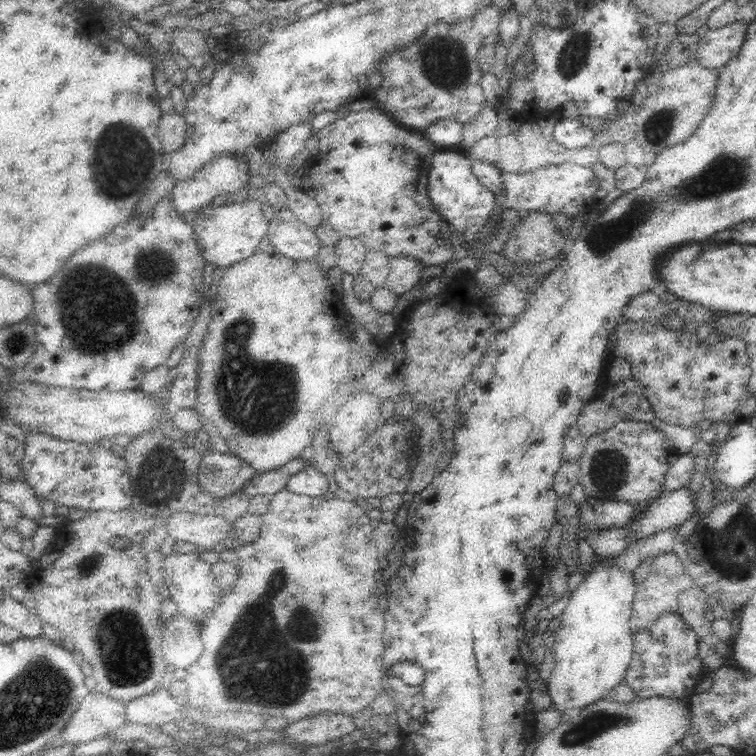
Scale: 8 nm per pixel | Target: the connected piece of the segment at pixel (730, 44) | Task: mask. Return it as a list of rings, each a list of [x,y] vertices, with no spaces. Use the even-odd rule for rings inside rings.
[[[738,20],[722,28],[704,29],[697,44],[695,59],[702,68],[723,69],[732,58],[738,56],[746,41],[748,20]]]

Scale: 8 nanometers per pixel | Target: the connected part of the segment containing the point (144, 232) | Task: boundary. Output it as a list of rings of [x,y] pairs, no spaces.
[[[166,196],[166,198],[162,198],[154,208],[150,208],[146,210],[146,212],[142,212],[142,214],[133,214],[130,220],[127,221],[128,224],[124,224],[122,228],[114,228],[108,236],[104,236],[104,238],[100,238],[100,240],[96,240],[94,244],[88,244],[88,246],[84,246],[84,248],[80,248],[66,264],[64,264],[64,268],[56,274],[56,276],[52,276],[52,279],[49,279],[48,282],[42,282],[42,284],[37,284],[32,286],[32,295],[34,298],[34,311],[32,313],[31,321],[32,325],[35,328],[35,341],[36,341],[36,350],[34,354],[30,357],[30,360],[25,364],[24,368],[20,368],[20,370],[15,370],[12,374],[12,378],[14,381],[18,383],[22,383],[28,381],[32,384],[40,384],[48,387],[57,387],[57,388],[64,388],[64,389],[76,389],[76,390],[88,390],[88,391],[114,391],[114,392],[122,392],[122,391],[129,391],[134,389],[139,389],[141,386],[142,380],[144,376],[150,372],[150,370],[154,370],[157,368],[156,366],[160,366],[161,364],[165,364],[166,360],[168,360],[168,356],[170,356],[170,352],[176,348],[178,345],[182,345],[183,342],[186,340],[186,337],[189,335],[191,328],[193,327],[194,321],[198,318],[200,310],[198,310],[198,306],[201,306],[202,300],[204,297],[204,289],[206,288],[209,282],[209,273],[204,263],[204,256],[201,254],[200,245],[198,245],[198,241],[196,241],[196,232],[192,228],[190,223],[190,217],[183,216],[179,212],[176,212],[172,206],[171,198]]]

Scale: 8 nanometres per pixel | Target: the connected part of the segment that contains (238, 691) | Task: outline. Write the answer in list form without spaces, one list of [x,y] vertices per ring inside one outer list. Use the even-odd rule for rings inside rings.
[[[287,488],[272,495],[272,500],[267,511],[260,516],[262,527],[258,540],[244,544],[236,550],[236,566],[238,566],[238,582],[232,588],[232,592],[226,592],[224,598],[219,600],[218,606],[198,624],[200,639],[203,643],[203,651],[200,660],[189,666],[184,674],[177,678],[183,695],[190,699],[190,704],[196,708],[208,708],[216,712],[236,710],[236,712],[256,712],[266,714],[272,722],[285,721],[287,724],[314,717],[318,714],[342,714],[360,716],[366,713],[367,706],[386,690],[387,685],[395,678],[389,672],[383,670],[382,660],[384,654],[383,632],[385,628],[384,608],[378,608],[378,596],[384,596],[383,575],[387,572],[390,562],[380,554],[376,541],[373,539],[375,522],[377,520],[373,507],[353,498],[342,496],[338,493],[329,494],[327,497],[302,496],[290,492]],[[284,568],[282,574],[276,572]]]

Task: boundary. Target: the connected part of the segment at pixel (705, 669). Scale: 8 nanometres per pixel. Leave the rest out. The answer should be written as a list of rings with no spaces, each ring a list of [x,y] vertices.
[[[666,612],[652,620],[652,626],[633,632],[632,660],[626,672],[626,682],[636,690],[639,698],[670,696],[688,698],[708,680],[712,663],[704,652],[695,631],[683,620],[682,615]]]

